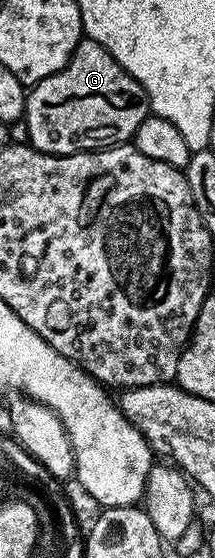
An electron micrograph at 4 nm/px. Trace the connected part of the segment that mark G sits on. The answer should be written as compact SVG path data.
M85 37L74 48L70 60L61 70L46 76L28 90L28 103L24 109L23 125L28 125L27 141L44 154L78 154L89 150L106 150L109 146L128 144L135 139L138 124L150 117L148 94L110 56L110 52L94 39Z

